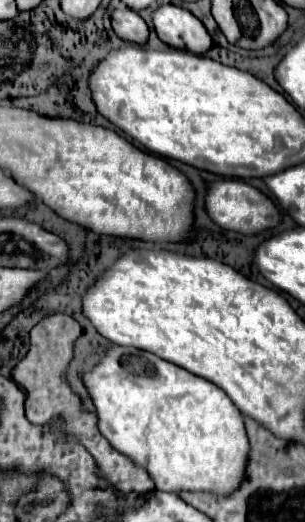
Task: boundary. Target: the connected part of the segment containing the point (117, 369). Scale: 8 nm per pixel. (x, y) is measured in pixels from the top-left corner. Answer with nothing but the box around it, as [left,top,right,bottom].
[83,345,249,491]

